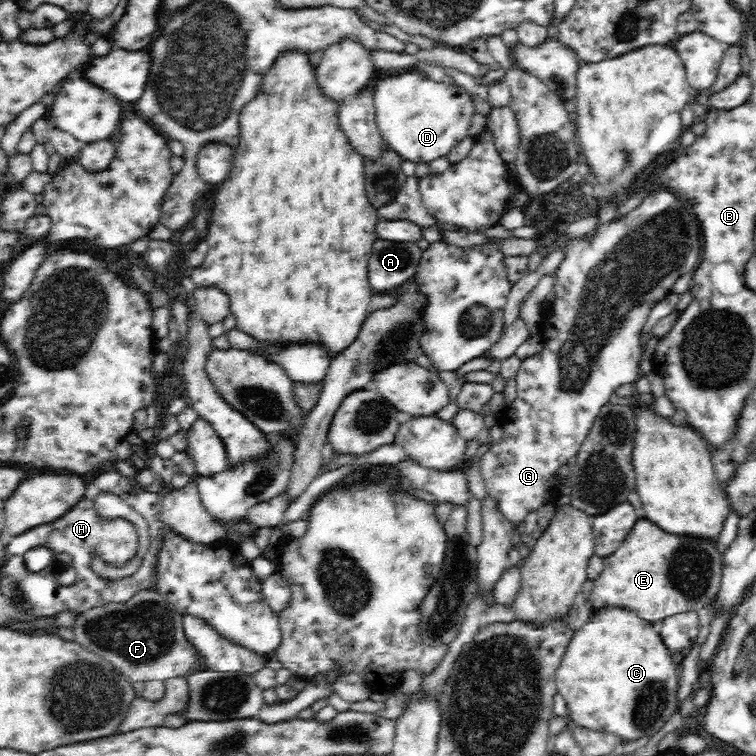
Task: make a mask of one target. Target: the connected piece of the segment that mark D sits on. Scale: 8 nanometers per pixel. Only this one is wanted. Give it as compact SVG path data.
M418 72L380 76L373 88L376 118L381 138L403 160L432 162L447 154L468 137L472 116L476 114L470 94L450 80L435 82Z

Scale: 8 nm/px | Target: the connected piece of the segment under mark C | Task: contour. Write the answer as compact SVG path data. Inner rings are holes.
M618 608L596 611L575 631L557 668L557 692L564 697L570 710L567 719L570 725L583 730L604 731L618 736L624 743L656 734L677 708L680 672L671 653L657 633L655 624Z

